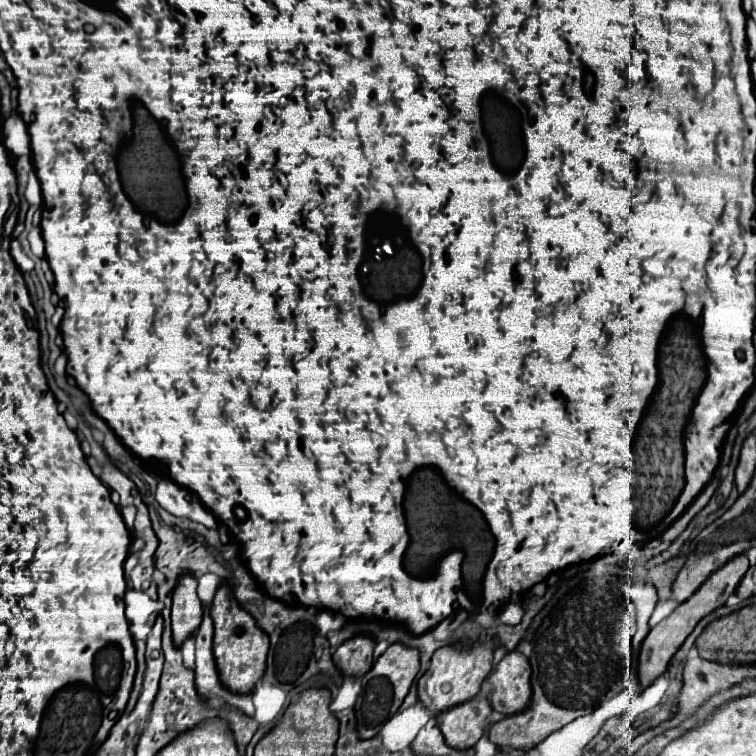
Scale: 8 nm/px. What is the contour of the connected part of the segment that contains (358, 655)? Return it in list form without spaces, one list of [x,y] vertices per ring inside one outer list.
[[[356,635],[334,651],[334,663],[344,671],[344,675],[362,677],[374,663],[372,651],[374,639],[370,635]]]

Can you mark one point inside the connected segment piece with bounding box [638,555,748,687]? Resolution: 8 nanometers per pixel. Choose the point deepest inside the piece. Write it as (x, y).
(663, 640)

